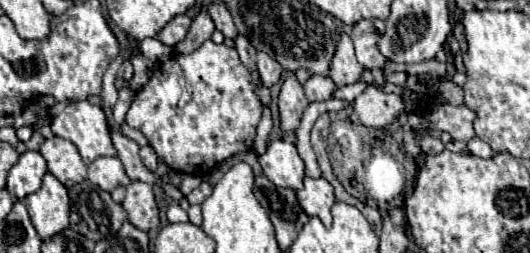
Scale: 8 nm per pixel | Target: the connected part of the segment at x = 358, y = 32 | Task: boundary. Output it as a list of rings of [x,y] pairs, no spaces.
[[[359,21],[351,27],[351,39],[355,43],[355,55],[357,55],[357,61],[367,67],[367,69],[373,69],[373,67],[385,67],[389,61],[381,55],[379,51],[379,39],[381,39],[381,33],[375,29],[373,21]]]

